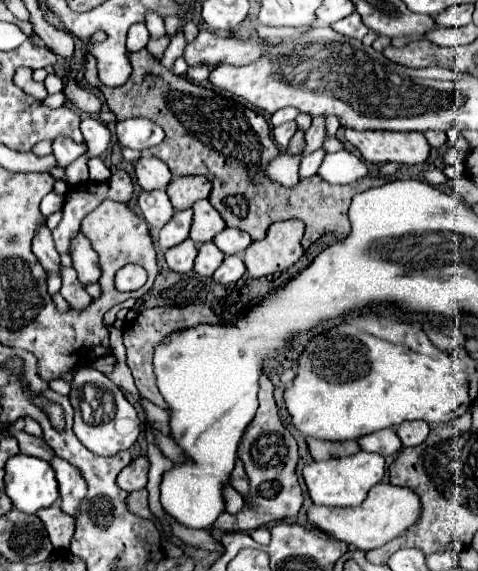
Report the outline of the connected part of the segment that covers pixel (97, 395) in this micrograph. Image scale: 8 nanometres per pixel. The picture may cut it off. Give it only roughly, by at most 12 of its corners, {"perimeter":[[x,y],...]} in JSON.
{"perimeter":[[105,374],[71,382],[73,432],[93,454],[129,450],[137,410]]}

